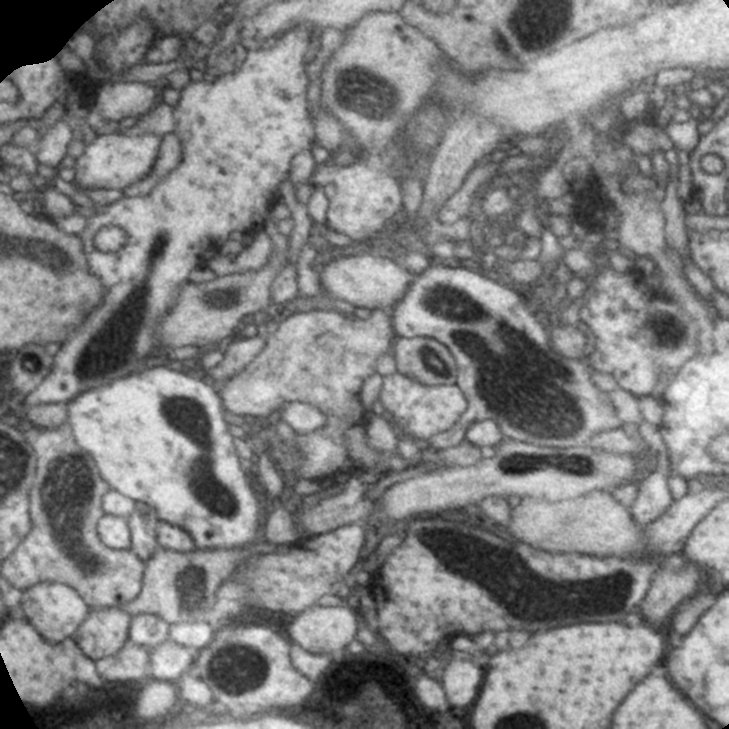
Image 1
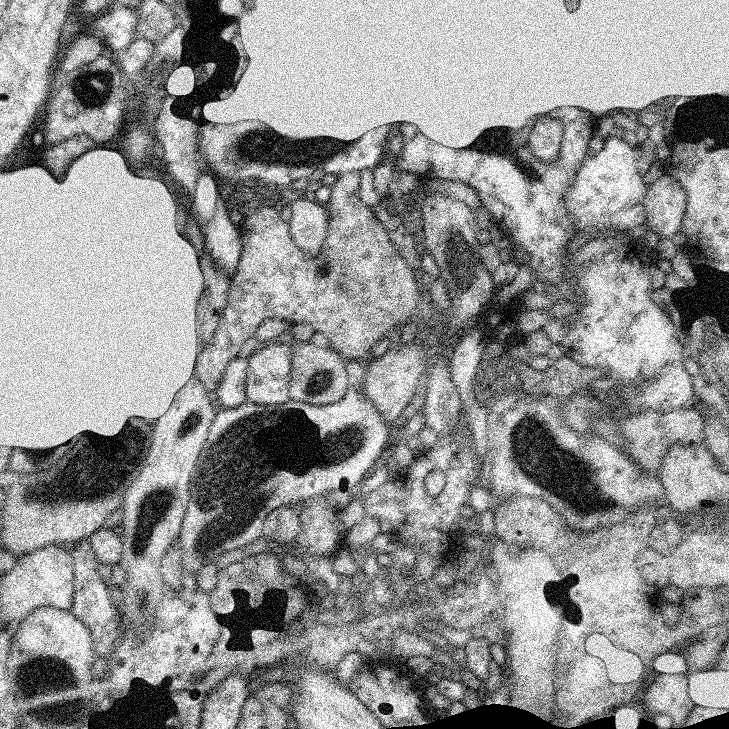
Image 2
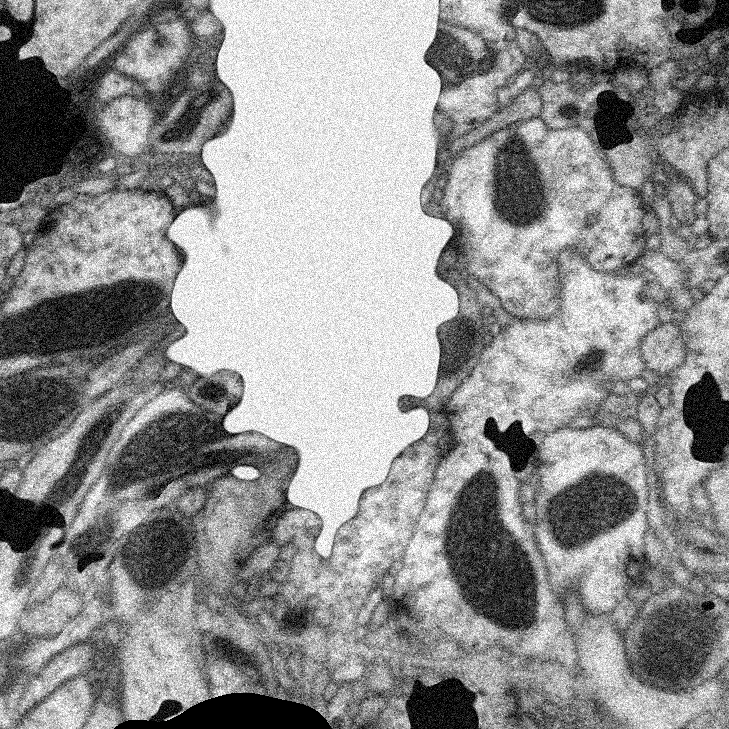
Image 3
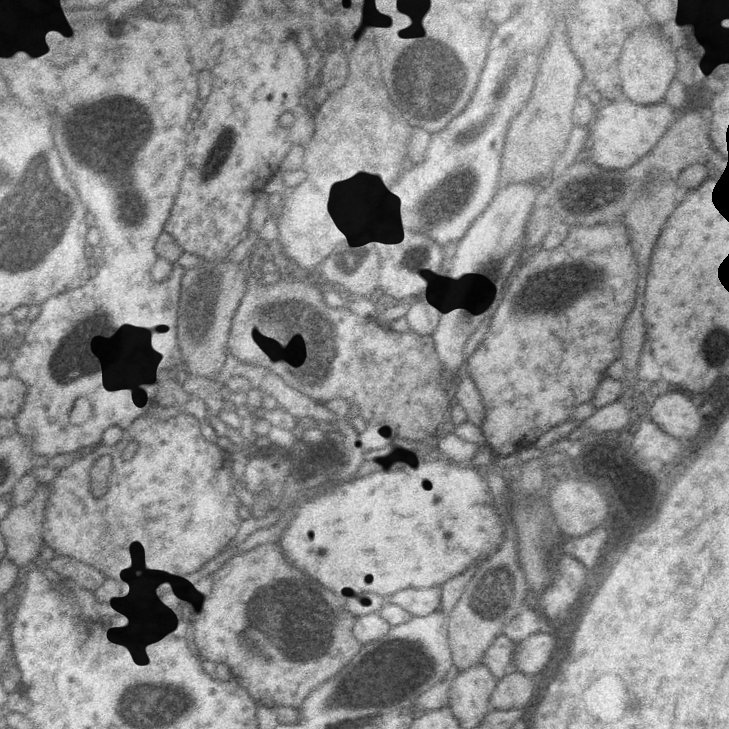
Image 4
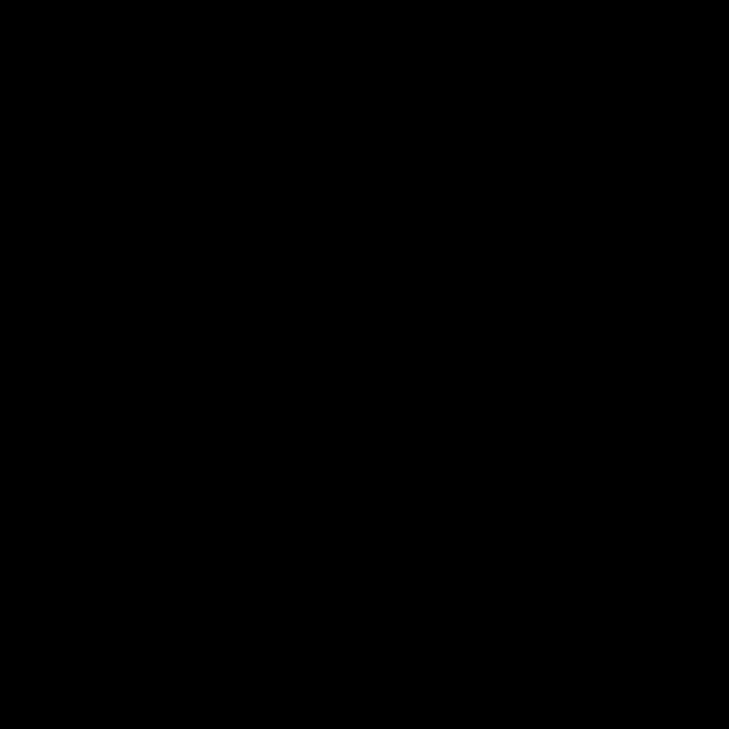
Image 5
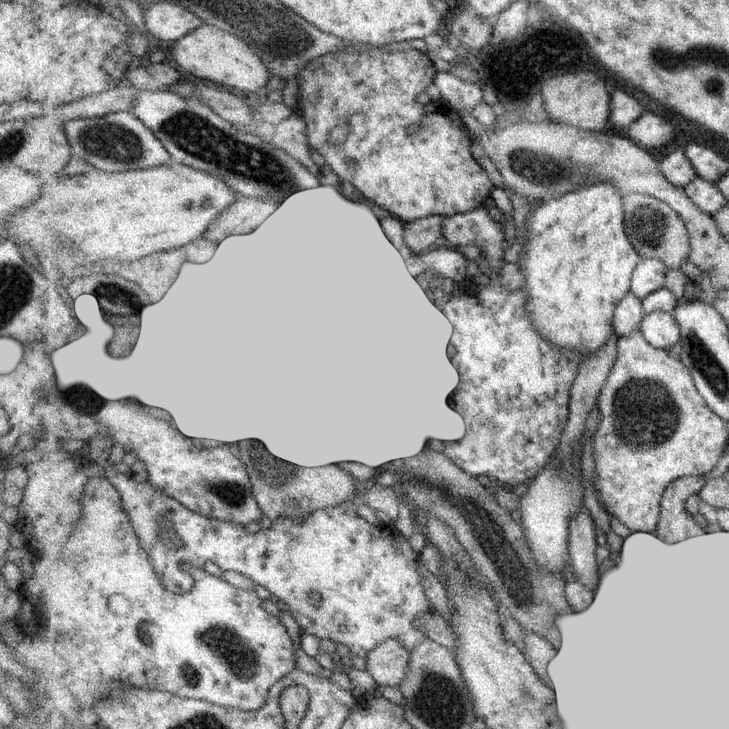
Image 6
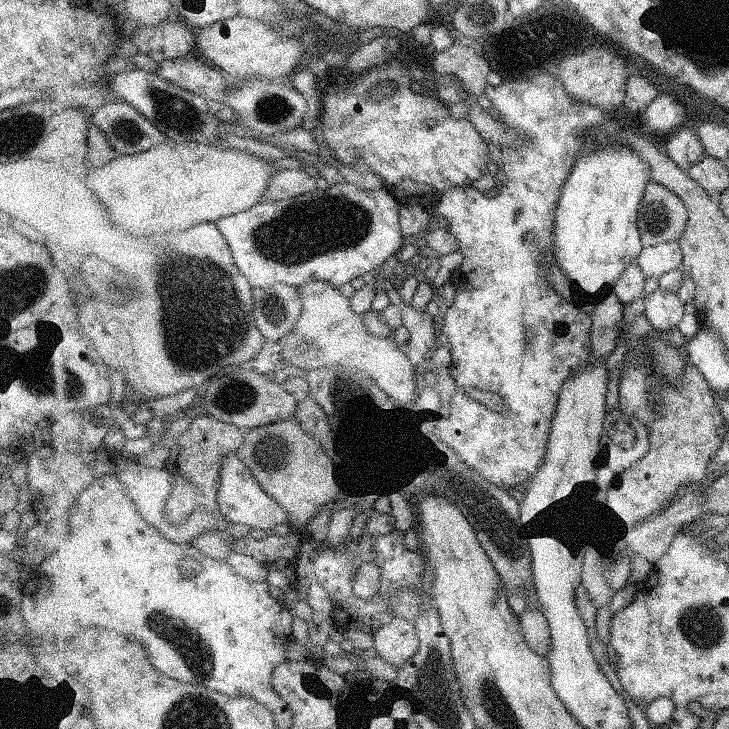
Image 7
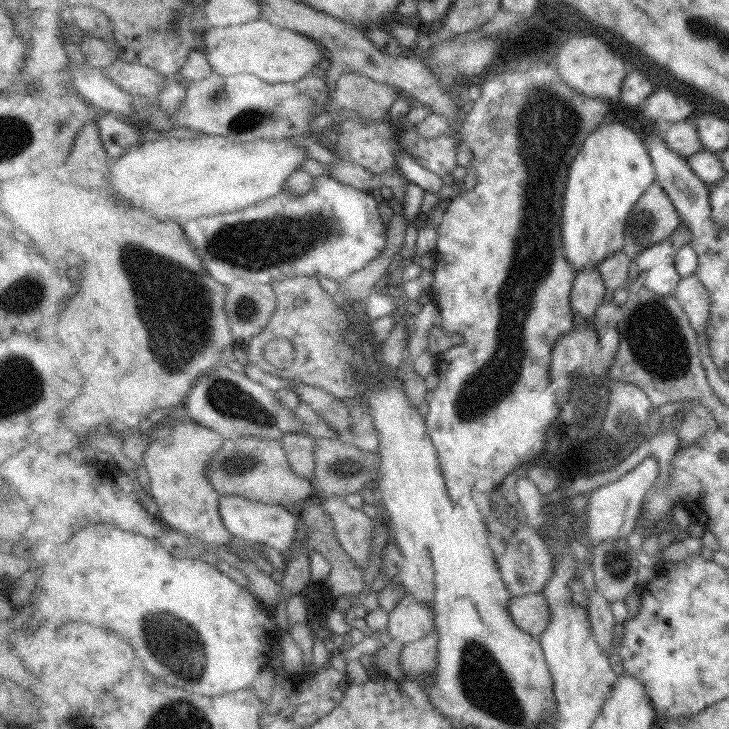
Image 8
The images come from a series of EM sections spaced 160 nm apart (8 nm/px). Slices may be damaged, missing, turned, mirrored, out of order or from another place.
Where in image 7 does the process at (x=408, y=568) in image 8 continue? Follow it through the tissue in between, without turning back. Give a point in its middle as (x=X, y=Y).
(x=428, y=683)

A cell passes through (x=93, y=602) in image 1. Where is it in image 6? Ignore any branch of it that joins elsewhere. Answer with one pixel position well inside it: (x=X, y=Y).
(x=654, y=428)

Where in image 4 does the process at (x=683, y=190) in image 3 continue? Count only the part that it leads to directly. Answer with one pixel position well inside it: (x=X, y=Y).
(x=100, y=706)

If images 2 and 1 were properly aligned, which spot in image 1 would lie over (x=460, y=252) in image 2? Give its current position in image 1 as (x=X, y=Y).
(x=258, y=278)

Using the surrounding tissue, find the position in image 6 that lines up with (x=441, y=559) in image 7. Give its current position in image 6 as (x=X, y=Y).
(x=432, y=566)

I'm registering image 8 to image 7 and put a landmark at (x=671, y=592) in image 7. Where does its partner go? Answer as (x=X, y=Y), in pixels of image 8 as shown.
(x=679, y=583)

